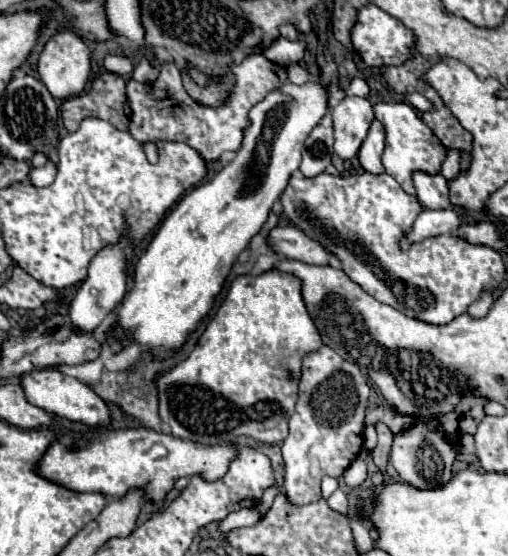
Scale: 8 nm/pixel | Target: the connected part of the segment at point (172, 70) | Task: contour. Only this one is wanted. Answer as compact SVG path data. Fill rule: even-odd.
M252 54L242 64L232 66L236 76L236 88L232 96L220 108L208 108L194 102L182 86L180 70L174 62L162 62L162 72L152 84L140 84L128 80L128 102L132 108L132 124L130 134L138 140L172 140L172 142L186 142L194 146L206 162L218 160L222 152L236 152L242 144L244 130L248 126L248 112L254 104L266 98L272 90L282 88L288 82L288 72L282 66L266 60L262 54Z

